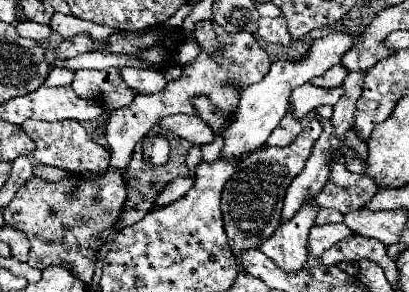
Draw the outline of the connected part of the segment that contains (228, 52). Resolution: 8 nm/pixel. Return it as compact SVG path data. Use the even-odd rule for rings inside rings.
M214 24L214 32L218 36L218 42L222 44L222 54L220 56L210 58L206 52L200 52L194 62L190 62L188 66L182 68L182 72L184 72L182 78L174 80L174 82L168 82L166 88L160 94L138 94L130 102L130 106L118 108L118 110L114 110L114 114L110 114L110 120L108 120L108 126L106 126L106 142L108 142L108 152L110 152L108 170L124 170L130 164L134 144L138 140L142 140L160 118L166 118L166 116L172 116L172 114L178 114L178 112L194 116L196 110L192 106L192 98L208 96L226 114L234 114L234 110L238 106L240 92L248 84L260 82L266 76L266 72L270 70L270 58L262 50L262 46L258 44L254 34L248 34L248 32L228 34L218 24ZM228 80L236 82L236 86L228 86L226 84Z

